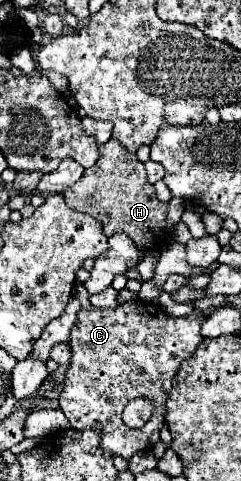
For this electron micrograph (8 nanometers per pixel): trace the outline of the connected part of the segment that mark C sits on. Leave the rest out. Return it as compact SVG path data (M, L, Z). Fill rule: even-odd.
M130 301L118 305L116 309L80 309L78 321L70 333L70 349L72 361L64 379L64 389L60 393L60 409L64 411L70 427L74 429L100 429L102 431L102 451L112 453L114 457L130 459L134 453L152 451L152 447L160 441L160 429L166 425L166 401L172 389L172 379L178 371L178 365L194 353L198 343L204 339L200 333L206 315L202 311L194 311L188 317L172 317L162 305L146 303L146 301ZM148 397L154 401L154 413L150 421L142 429L130 429L122 421L122 411L130 399Z

